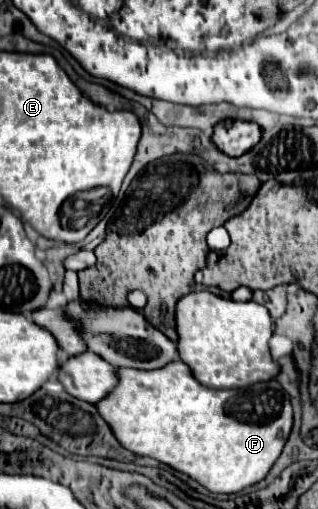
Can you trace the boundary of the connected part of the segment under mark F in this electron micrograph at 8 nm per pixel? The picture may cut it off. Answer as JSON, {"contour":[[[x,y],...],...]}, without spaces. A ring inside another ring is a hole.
{"contour":[[[181,359],[155,371],[119,369],[119,385],[109,397],[97,403],[97,409],[125,449],[167,463],[213,493],[239,493],[263,481],[293,429],[291,397],[277,381],[255,383],[245,389],[213,389],[199,383]]]}

